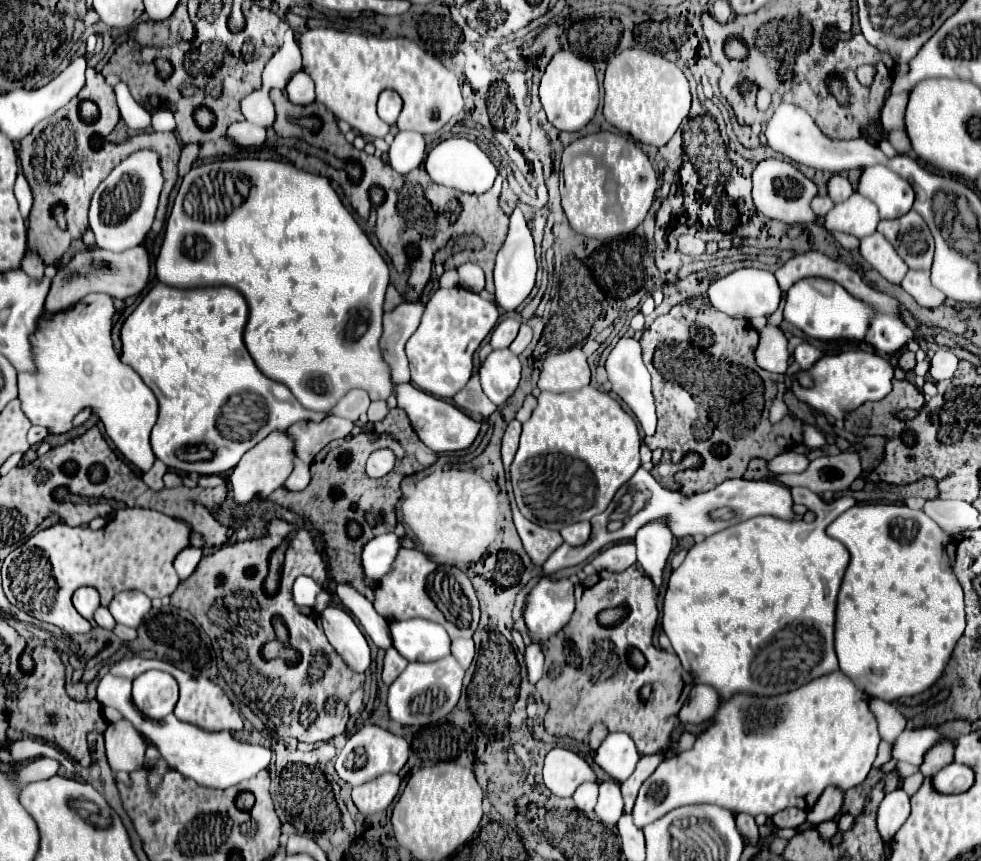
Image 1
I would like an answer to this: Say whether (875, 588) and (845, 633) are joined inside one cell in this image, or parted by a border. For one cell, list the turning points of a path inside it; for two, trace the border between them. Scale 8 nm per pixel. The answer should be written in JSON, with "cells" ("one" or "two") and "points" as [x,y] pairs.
{"cells":"one","points":[[862,611]]}

